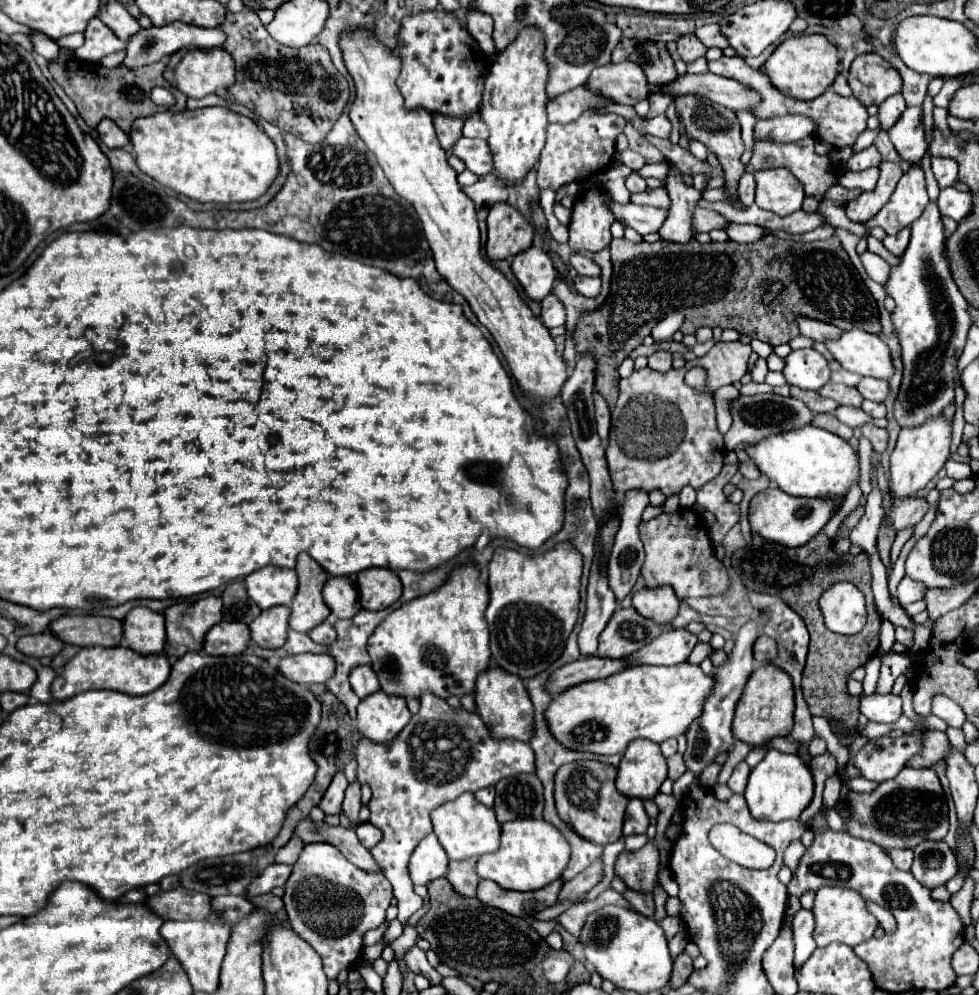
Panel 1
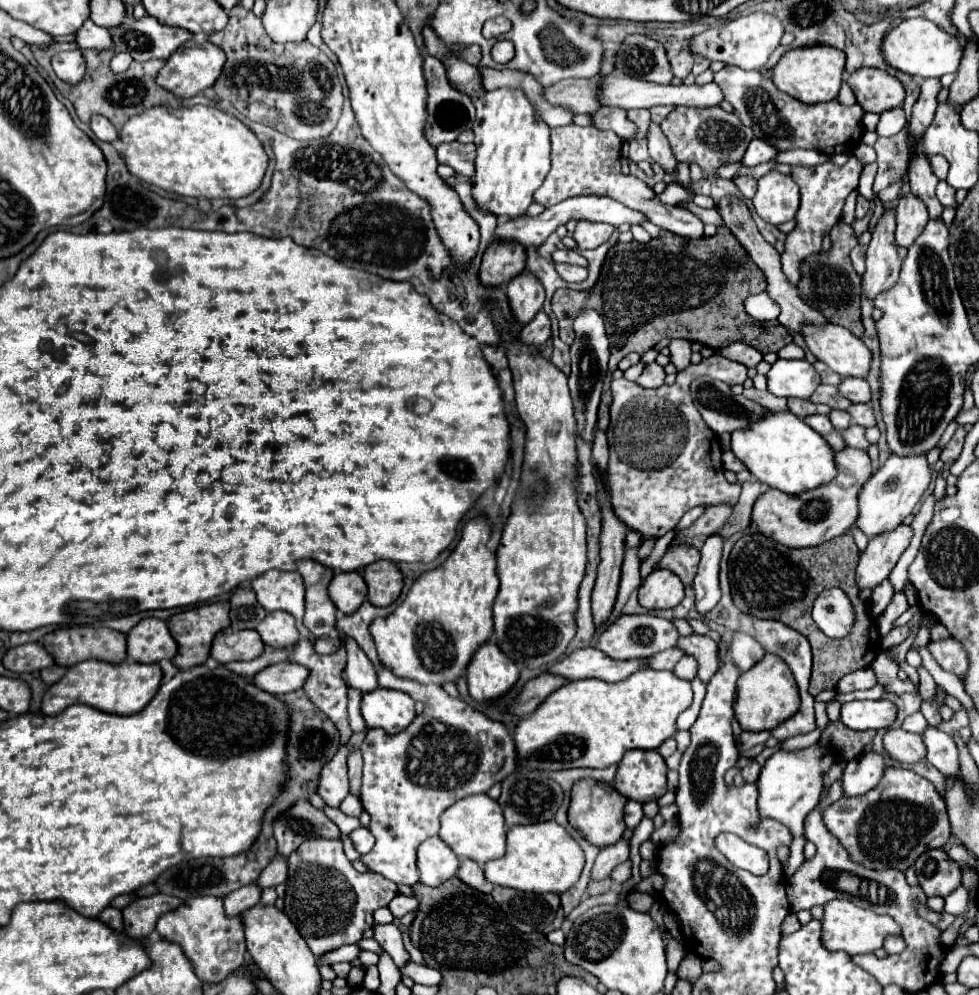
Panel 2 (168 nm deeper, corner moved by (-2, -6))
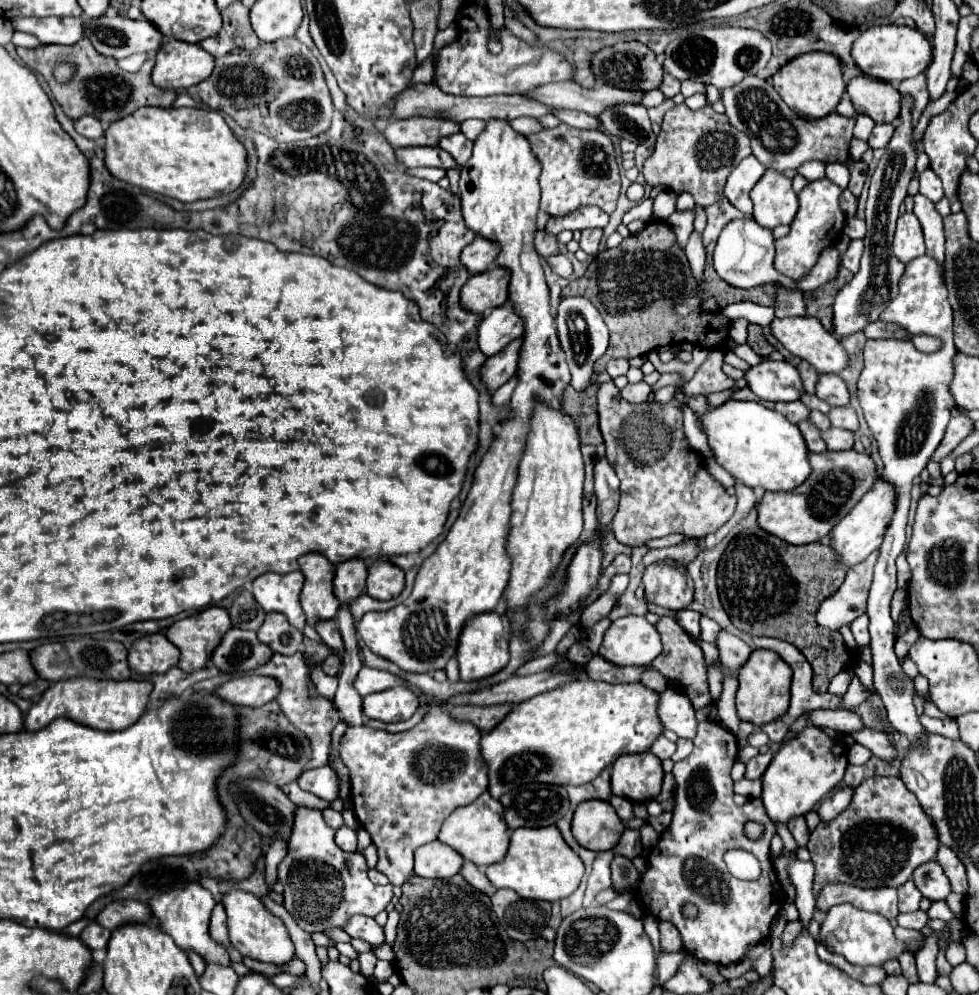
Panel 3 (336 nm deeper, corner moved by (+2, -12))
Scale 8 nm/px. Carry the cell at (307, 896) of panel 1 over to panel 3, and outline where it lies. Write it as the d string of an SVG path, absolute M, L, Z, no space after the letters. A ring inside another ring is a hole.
M296 806L288 856L278 864L278 880L284 884L286 910L308 934L342 926L354 914L376 916L392 900L392 884L372 884L364 854L340 850L334 842L334 828L324 822L322 810L306 806Z

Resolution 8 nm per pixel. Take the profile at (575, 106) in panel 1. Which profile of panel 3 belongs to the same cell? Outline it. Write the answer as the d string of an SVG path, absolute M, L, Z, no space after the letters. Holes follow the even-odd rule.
M516 118L516 120L510 120L510 124L512 124L512 128L514 128L516 132L520 132L520 134L524 134L524 136L542 130L542 126L538 124L536 118Z

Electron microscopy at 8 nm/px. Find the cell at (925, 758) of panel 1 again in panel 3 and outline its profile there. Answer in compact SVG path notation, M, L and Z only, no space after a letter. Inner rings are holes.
M862 728L860 732L850 732L850 736L852 736L858 744L866 746L866 748L868 748L874 756L878 756L878 758L892 760L894 754L896 754L896 750L894 750L892 742L888 740L888 736L886 736L884 732L880 732L880 730Z

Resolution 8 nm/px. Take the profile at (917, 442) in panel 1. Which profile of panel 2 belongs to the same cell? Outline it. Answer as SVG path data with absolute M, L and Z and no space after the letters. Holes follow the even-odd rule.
M890 454L886 464L870 476L870 480L864 484L858 500L860 500L860 514L856 520L856 526L864 530L866 536L876 536L886 530L894 530L902 520L912 514L914 506L920 502L922 494L926 492L930 480L932 480L932 466L926 460L924 454L912 454L912 456L898 456Z

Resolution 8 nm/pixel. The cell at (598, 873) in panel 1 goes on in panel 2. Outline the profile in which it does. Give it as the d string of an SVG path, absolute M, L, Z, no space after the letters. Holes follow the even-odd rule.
M620 840L612 846L606 846L600 850L594 868L592 868L592 880L604 880L612 874L612 870L628 860L628 852L630 852L630 844L626 840Z

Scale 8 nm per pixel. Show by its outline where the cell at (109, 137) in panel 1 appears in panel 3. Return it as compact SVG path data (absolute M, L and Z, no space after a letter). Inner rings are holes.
M80 116L80 120L74 122L74 128L76 128L78 134L82 134L82 136L86 136L90 140L98 140L100 142L102 136L104 136L104 128L94 116Z

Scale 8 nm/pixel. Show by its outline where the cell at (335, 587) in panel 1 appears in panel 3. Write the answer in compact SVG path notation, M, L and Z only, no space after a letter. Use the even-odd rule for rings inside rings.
M346 560L338 564L334 578L334 592L340 602L352 602L366 590L366 560Z

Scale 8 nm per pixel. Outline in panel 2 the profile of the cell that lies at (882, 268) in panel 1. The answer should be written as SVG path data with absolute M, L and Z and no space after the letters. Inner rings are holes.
M858 244L858 246L852 250L850 258L852 258L852 264L854 264L856 272L862 276L862 274L864 274L864 266L866 266L866 246Z

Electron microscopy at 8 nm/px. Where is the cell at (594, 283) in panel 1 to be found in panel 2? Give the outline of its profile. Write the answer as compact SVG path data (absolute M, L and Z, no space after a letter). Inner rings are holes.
M556 264L556 270L560 274L562 280L570 282L570 284L580 284L586 280L588 270L582 266L570 266L570 264Z

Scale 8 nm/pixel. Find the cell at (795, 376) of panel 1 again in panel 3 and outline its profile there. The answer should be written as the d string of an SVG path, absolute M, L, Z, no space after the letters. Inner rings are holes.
M760 362L744 372L748 388L762 400L792 402L804 394L798 370L784 362Z

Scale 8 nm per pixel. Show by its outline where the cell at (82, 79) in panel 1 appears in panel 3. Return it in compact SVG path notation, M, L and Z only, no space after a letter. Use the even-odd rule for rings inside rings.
M86 38L72 44L72 46L42 44L38 48L16 48L16 52L18 52L20 60L30 70L36 70L46 78L56 102L62 106L64 114L72 120L76 120L84 114L90 114L106 126L114 120L120 120L120 118L132 114L136 108L142 108L142 106L164 106L164 108L168 108L168 106L172 106L172 102L176 98L176 90L156 88L152 84L150 74L152 74L152 68L154 68L154 56L150 56L138 72L130 74L130 72L120 70L114 58L106 58L106 56L98 54ZM60 62L70 62L70 64L76 66L74 76L64 84L60 84L54 78L54 68Z

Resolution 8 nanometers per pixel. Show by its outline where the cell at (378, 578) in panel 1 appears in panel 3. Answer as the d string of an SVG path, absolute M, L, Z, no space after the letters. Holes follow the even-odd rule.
M374 560L368 566L366 592L378 600L392 600L404 590L404 570L388 560Z

